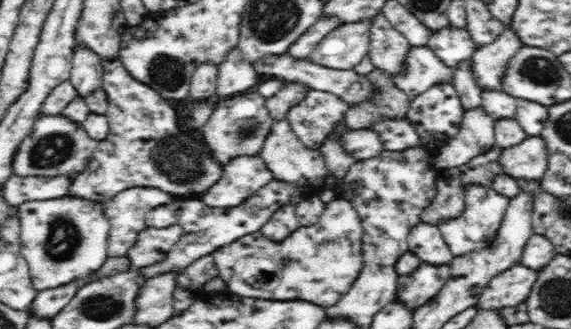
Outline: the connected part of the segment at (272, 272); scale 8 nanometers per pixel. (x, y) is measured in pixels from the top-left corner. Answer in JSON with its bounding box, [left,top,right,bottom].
[212,199,364,308]

